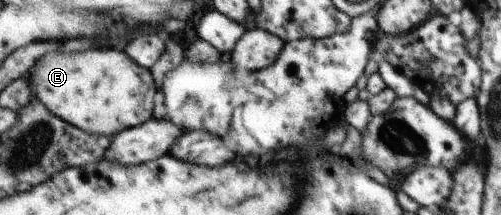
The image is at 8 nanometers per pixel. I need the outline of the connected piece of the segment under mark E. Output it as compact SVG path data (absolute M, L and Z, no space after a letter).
M122 47L88 49L84 52L59 50L53 54L46 54L38 60L30 78L35 95L49 107L49 110L71 124L96 135L115 138L124 130L148 123L155 116L155 96L159 92L155 76L149 68L133 60Z

